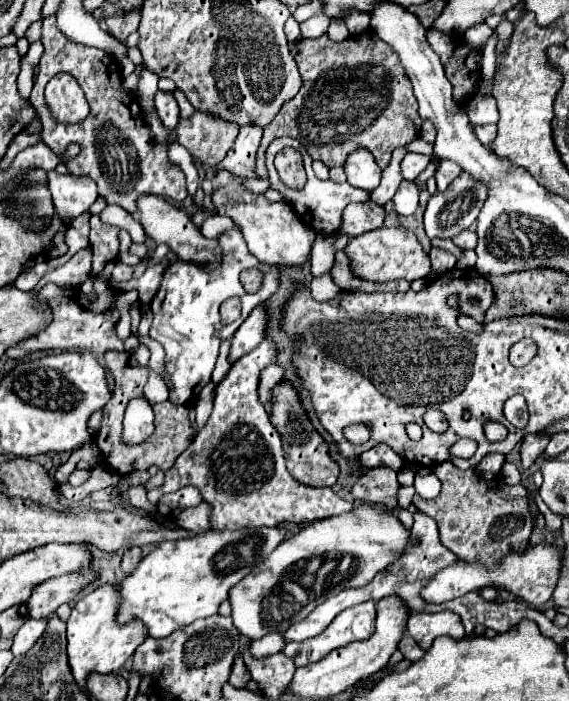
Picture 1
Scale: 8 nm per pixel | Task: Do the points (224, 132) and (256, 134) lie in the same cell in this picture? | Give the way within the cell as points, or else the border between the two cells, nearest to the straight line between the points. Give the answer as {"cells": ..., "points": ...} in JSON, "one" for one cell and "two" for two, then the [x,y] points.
{"cells":"two","points":[[204,168],[213,167],[224,160],[228,151],[231,151],[234,146],[239,128]]}

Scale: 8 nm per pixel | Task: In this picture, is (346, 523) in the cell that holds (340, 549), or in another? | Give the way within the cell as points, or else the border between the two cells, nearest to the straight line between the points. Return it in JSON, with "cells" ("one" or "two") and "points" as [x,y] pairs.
{"cells":"one","points":[[346,536]]}

